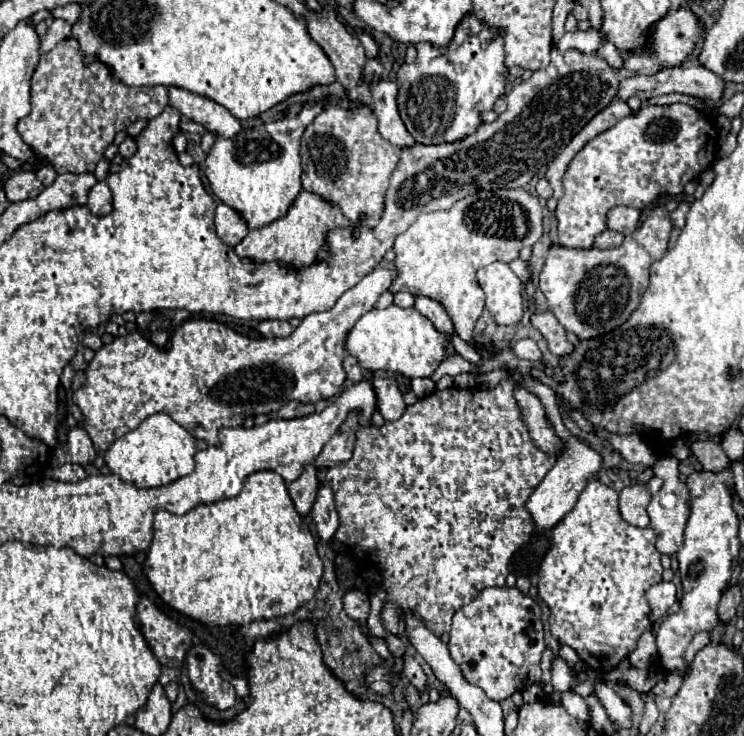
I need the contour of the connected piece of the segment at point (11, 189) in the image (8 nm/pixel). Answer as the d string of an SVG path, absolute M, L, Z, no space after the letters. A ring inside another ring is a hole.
M14 172L8 178L8 190L6 190L6 198L10 202L22 202L28 198L36 198L40 192L44 190L42 182L34 176L34 172Z

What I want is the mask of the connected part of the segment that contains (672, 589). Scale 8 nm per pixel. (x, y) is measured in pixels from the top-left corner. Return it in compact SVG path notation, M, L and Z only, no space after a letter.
M672 582L654 584L646 592L646 600L650 604L650 620L652 620L652 624L656 624L658 620L662 620L668 614L670 606L676 602L676 586Z

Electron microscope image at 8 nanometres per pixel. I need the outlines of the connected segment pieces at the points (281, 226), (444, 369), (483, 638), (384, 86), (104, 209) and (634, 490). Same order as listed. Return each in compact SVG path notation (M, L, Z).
M302 190L282 218L262 226L262 228L250 230L248 236L240 244L236 244L236 254L254 258L258 262L280 260L282 264L288 264L288 266L294 266L294 268L308 266L316 260L316 254L324 244L326 232L332 230L332 228L350 226L350 224L352 222L342 214L342 210L336 204L324 200L322 196L318 196L314 192Z
M454 354L454 356L448 356L448 358L446 358L446 360L432 372L430 380L432 380L432 382L438 382L444 374L448 374L448 376L456 376L456 374L460 374L460 372L476 372L476 366L470 364L468 360L464 360L462 356Z
M484 588L476 598L454 612L448 650L462 668L468 684L478 684L490 700L506 700L536 682L538 664L546 648L540 604L518 588Z
M392 80L374 82L372 98L374 98L374 114L378 118L382 138L386 138L398 148L404 148L404 144L414 144L396 108L396 84Z
M98 182L88 196L88 210L94 216L106 216L112 212L112 192L106 182Z
M632 484L620 492L620 514L622 518L638 528L646 528L650 524L646 506L650 502L650 492L642 484Z

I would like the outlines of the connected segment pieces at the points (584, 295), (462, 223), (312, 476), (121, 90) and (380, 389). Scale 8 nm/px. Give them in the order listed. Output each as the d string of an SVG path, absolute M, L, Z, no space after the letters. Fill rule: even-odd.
M656 206L642 216L642 222L636 228L636 232L628 234L624 238L624 242L616 248L598 250L598 248L552 246L546 256L546 262L542 266L542 272L538 276L538 286L548 300L550 312L564 326L564 330L574 332L580 340L590 340L590 338L608 334L614 328L622 326L640 304L640 298L648 288L648 268L652 262L656 262L656 260L660 260L660 256L664 256L664 252L668 248L668 240L670 240L670 230L672 230L670 212L664 206Z
M500 188L492 190L490 194L476 194L476 196L466 196L458 200L450 210L446 212L430 212L430 214L420 214L416 222L402 232L396 242L394 242L394 252L396 252L396 278L390 284L390 292L410 292L414 296L428 296L436 302L440 302L448 316L452 318L456 332L460 334L462 340L470 342L472 340L472 330L476 320L480 318L484 310L484 290L480 288L476 280L476 272L492 262L512 262L518 258L520 250L524 246L534 246L542 236L540 228L540 202L536 196L526 192L524 188Z
M306 464L302 474L288 484L290 498L298 510L298 514L306 516L312 510L312 504L316 500L318 492L318 480L316 480L316 468L312 464Z
M66 38L50 52L40 54L30 92L32 110L26 118L18 120L16 130L40 156L40 164L52 164L58 174L94 172L114 134L125 131L136 120L158 116L168 104L168 90L164 86L152 86L152 102L138 106L134 100L138 88L114 80L110 68L100 60L86 64L76 38Z
M384 370L368 372L368 378L376 392L378 412L384 416L384 420L398 420L406 408L398 382L394 378L390 378L388 372L384 372Z

